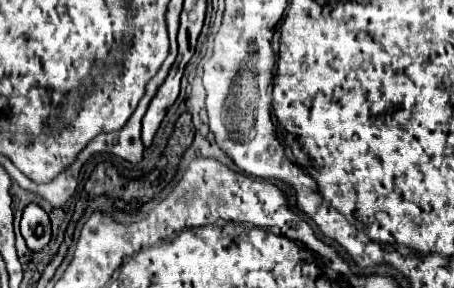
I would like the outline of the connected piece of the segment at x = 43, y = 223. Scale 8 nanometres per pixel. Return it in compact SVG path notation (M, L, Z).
M29 204L21 218L21 234L27 242L27 248L39 252L51 240L51 222L49 216L37 206Z

